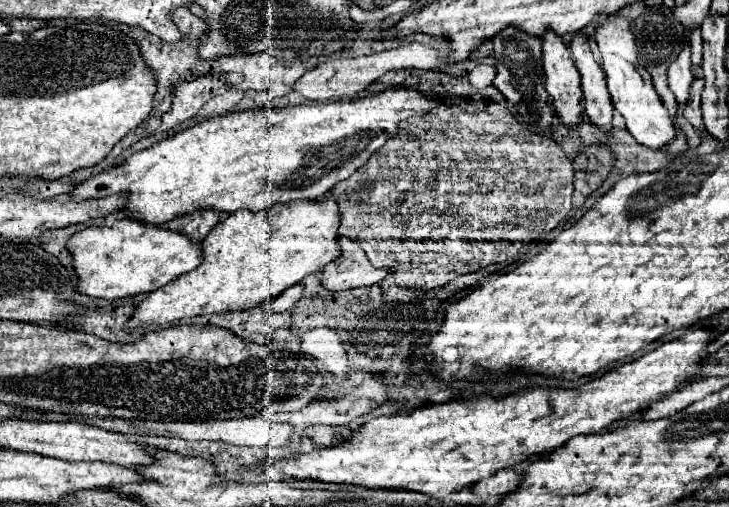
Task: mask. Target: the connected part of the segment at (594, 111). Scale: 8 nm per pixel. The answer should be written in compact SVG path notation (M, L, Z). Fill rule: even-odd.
M580 31L580 35L570 35L570 51L582 75L586 115L600 131L610 133L614 107L610 103L610 93L606 91L606 79L602 67L594 61L590 51L590 41L584 37L584 31Z

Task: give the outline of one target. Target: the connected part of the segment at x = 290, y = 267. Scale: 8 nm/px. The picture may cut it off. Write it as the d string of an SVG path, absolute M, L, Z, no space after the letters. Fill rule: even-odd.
M332 197L322 203L278 203L260 213L234 211L204 237L202 263L174 283L148 293L134 309L126 331L194 315L244 311L270 301L338 257L338 225L338 205Z

